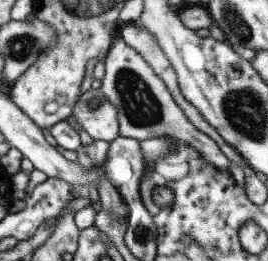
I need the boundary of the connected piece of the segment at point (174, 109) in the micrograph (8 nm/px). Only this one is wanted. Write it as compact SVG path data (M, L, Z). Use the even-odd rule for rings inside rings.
M118 32L112 35L103 62L104 78L101 80L97 93L99 98L110 102L116 108L119 137L138 141L163 137L184 142L192 146L194 150L198 150L210 166L230 173L229 158L222 154L214 140L199 132L188 122L183 112L173 102L164 82L134 48L130 47L128 50L128 44Z

